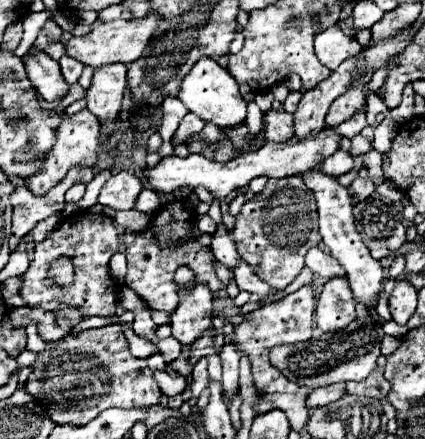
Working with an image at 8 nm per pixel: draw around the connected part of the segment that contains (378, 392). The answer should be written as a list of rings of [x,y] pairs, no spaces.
[[[376,369],[372,371],[372,375],[360,383],[346,383],[346,391],[350,395],[364,395],[364,397],[374,397],[374,399],[382,399],[388,395],[390,391],[390,383],[384,379],[384,371]]]

